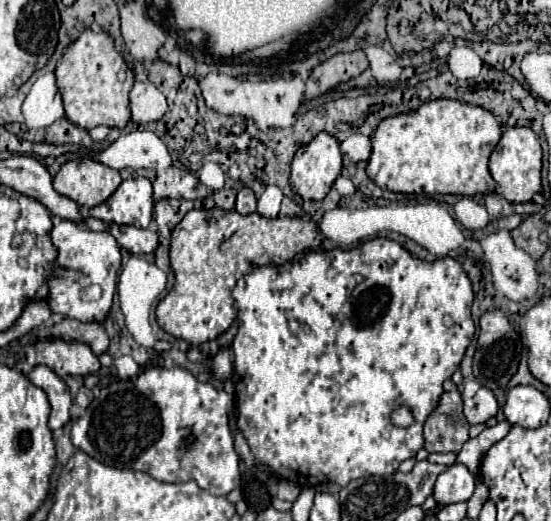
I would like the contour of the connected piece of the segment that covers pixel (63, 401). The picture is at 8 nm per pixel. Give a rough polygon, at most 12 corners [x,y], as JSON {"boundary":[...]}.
{"boundary":[[39,365],[29,379],[51,403],[49,427],[69,423],[71,393],[47,367]]}

